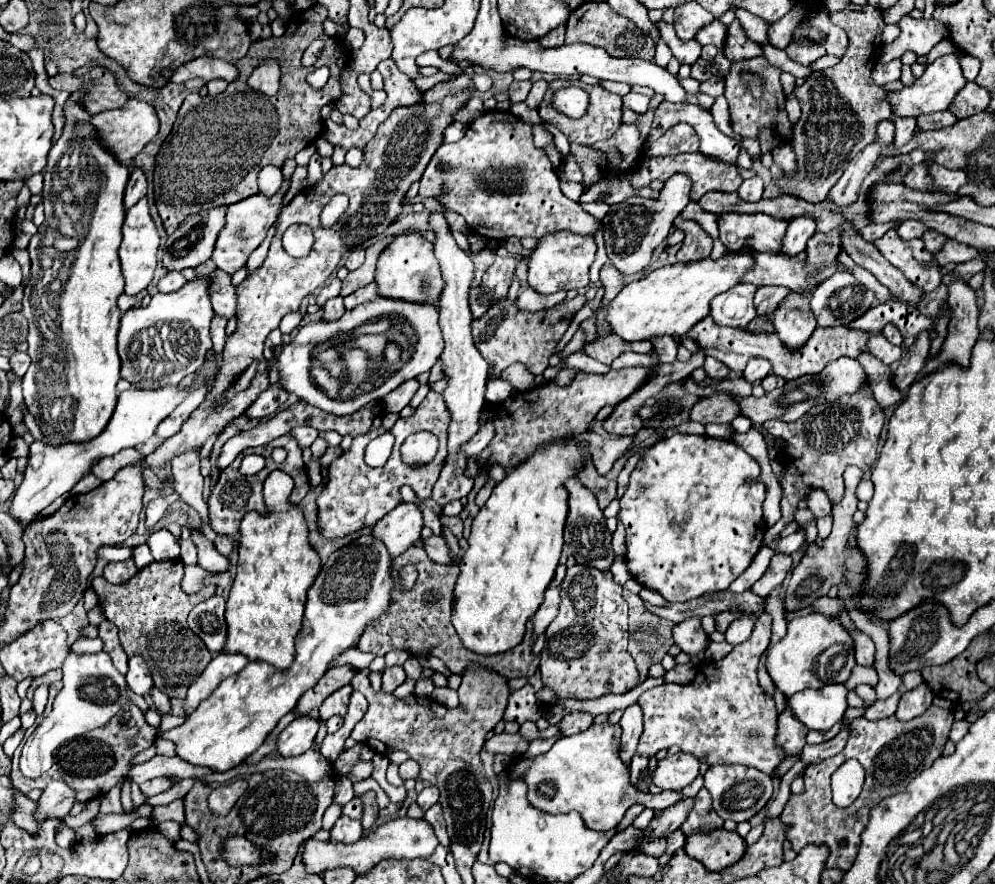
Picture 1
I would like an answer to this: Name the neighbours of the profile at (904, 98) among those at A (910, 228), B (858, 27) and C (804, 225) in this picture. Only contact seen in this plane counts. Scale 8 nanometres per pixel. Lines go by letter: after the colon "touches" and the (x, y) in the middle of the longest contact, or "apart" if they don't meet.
A: apart
B: touches (889, 103)
C: apart

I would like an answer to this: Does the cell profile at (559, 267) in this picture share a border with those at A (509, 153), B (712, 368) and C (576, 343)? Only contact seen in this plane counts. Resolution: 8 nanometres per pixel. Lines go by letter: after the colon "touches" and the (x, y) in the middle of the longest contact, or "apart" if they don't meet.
A: touches (569, 230)
B: apart
C: apart

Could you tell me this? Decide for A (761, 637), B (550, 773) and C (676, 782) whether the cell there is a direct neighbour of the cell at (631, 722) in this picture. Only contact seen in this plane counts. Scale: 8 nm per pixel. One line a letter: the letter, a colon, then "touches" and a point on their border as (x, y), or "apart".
A: touches (642, 726)
B: touches (620, 746)
C: apart

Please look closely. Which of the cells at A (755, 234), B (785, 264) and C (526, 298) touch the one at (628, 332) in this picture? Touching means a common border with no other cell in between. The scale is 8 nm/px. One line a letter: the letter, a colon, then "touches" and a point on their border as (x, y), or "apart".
A: touches (741, 248)
B: touches (752, 268)
C: apart

